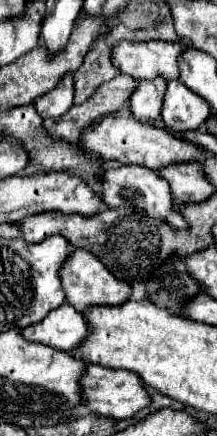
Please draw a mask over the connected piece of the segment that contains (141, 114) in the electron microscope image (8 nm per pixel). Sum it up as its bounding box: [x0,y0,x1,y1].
[131,77,167,121]

